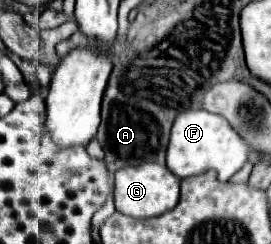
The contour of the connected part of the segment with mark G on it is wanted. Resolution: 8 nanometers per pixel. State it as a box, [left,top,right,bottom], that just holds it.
[113,162,181,220]

